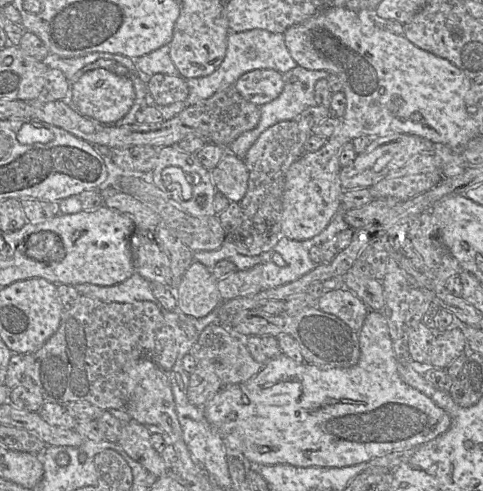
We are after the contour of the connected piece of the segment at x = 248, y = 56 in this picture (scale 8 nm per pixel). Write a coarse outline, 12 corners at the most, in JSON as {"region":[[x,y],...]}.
{"region":[[229,32],[221,65],[187,79],[184,102],[164,120],[233,86],[245,73],[297,67],[284,34]]}

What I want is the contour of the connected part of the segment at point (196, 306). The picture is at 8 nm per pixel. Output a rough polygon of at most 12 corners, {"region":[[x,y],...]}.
{"region":[[197,261],[174,292],[195,318],[223,302],[211,269]]}

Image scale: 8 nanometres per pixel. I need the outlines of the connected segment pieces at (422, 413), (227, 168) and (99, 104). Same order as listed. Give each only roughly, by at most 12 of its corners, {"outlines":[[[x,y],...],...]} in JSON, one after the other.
{"outlines":[[[370,311],[349,368],[281,353],[203,406],[252,465],[346,467],[449,414]],[[227,152],[211,171],[217,193],[239,203],[248,187],[243,159]],[[99,68],[74,83],[83,113],[114,123],[132,107],[129,79]]]}

